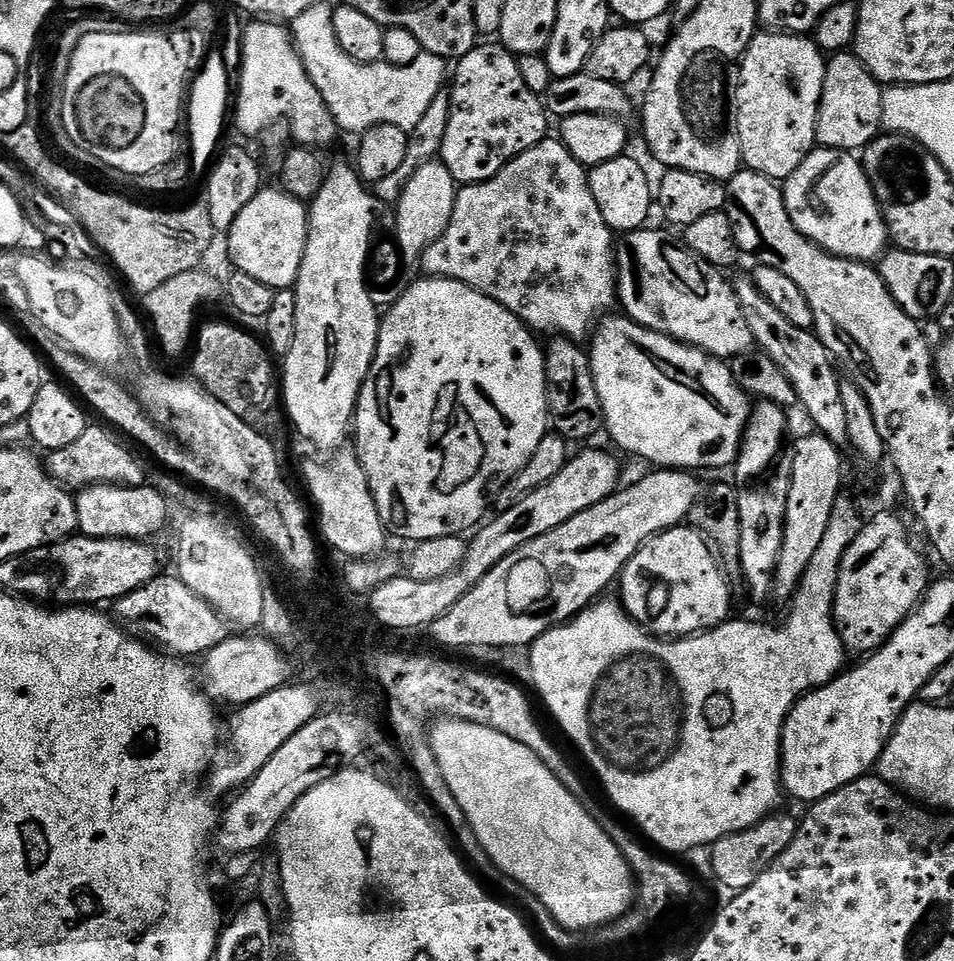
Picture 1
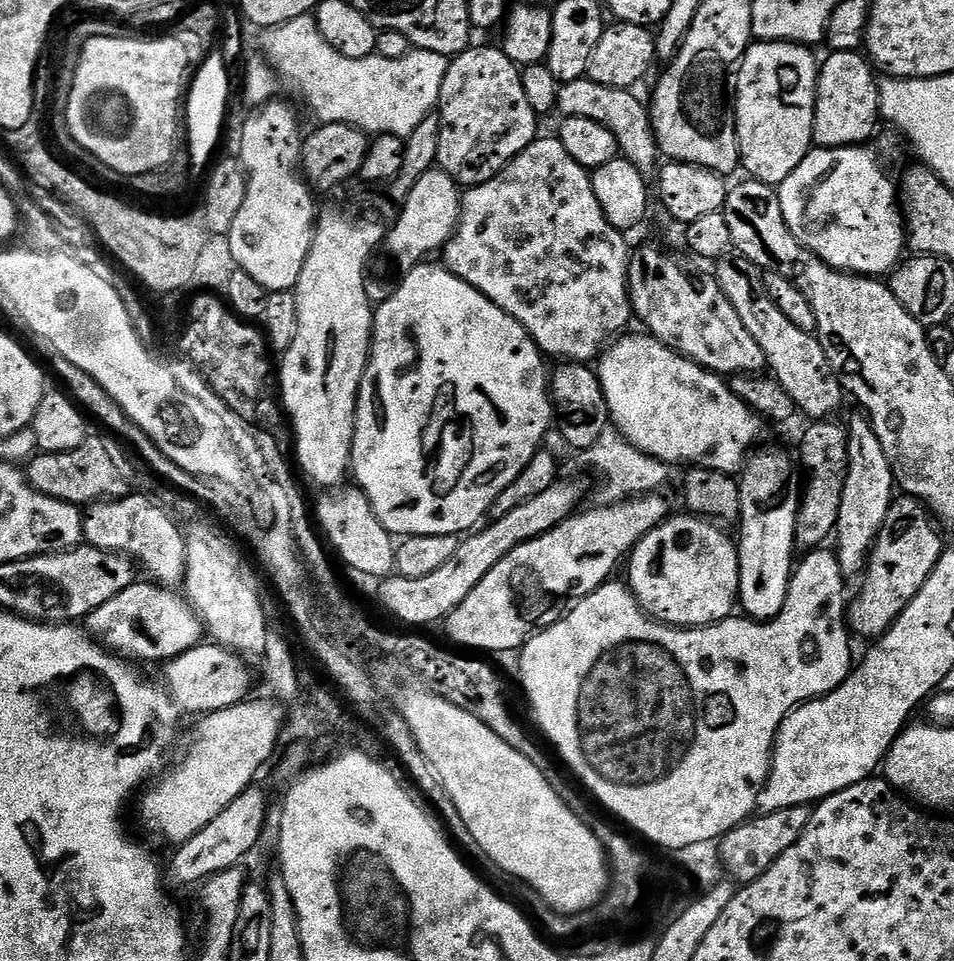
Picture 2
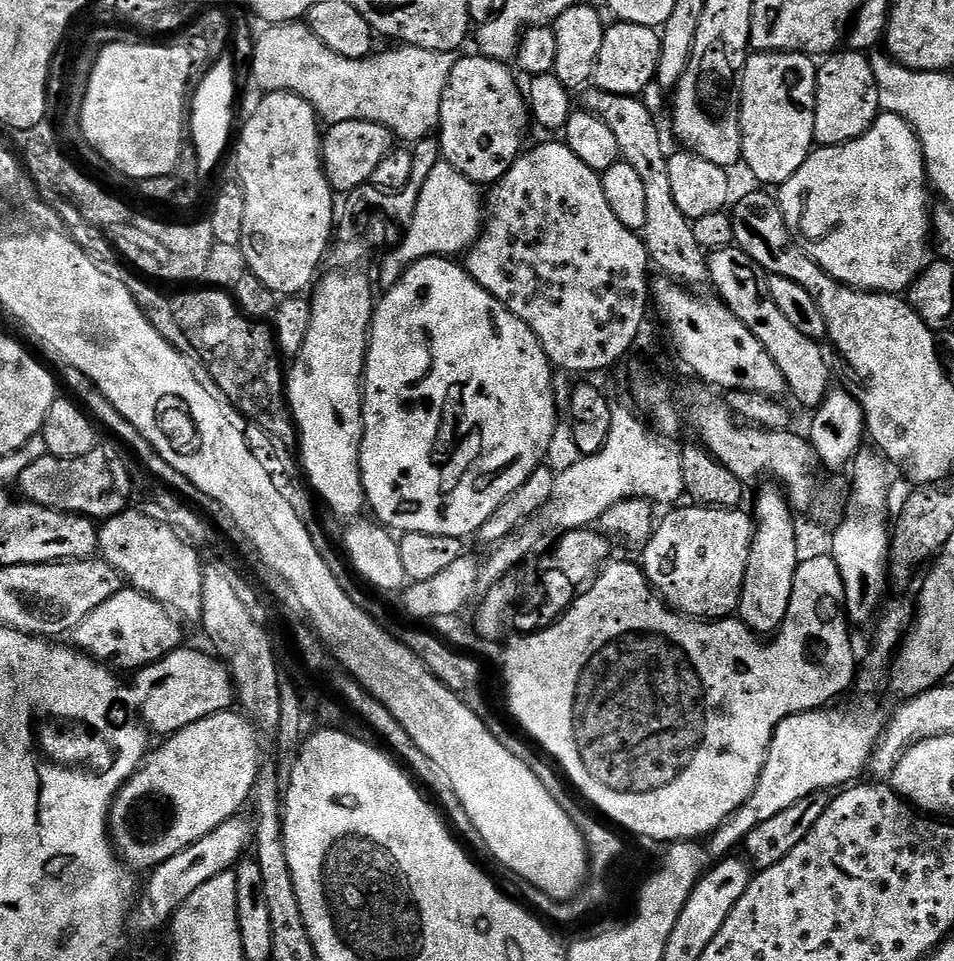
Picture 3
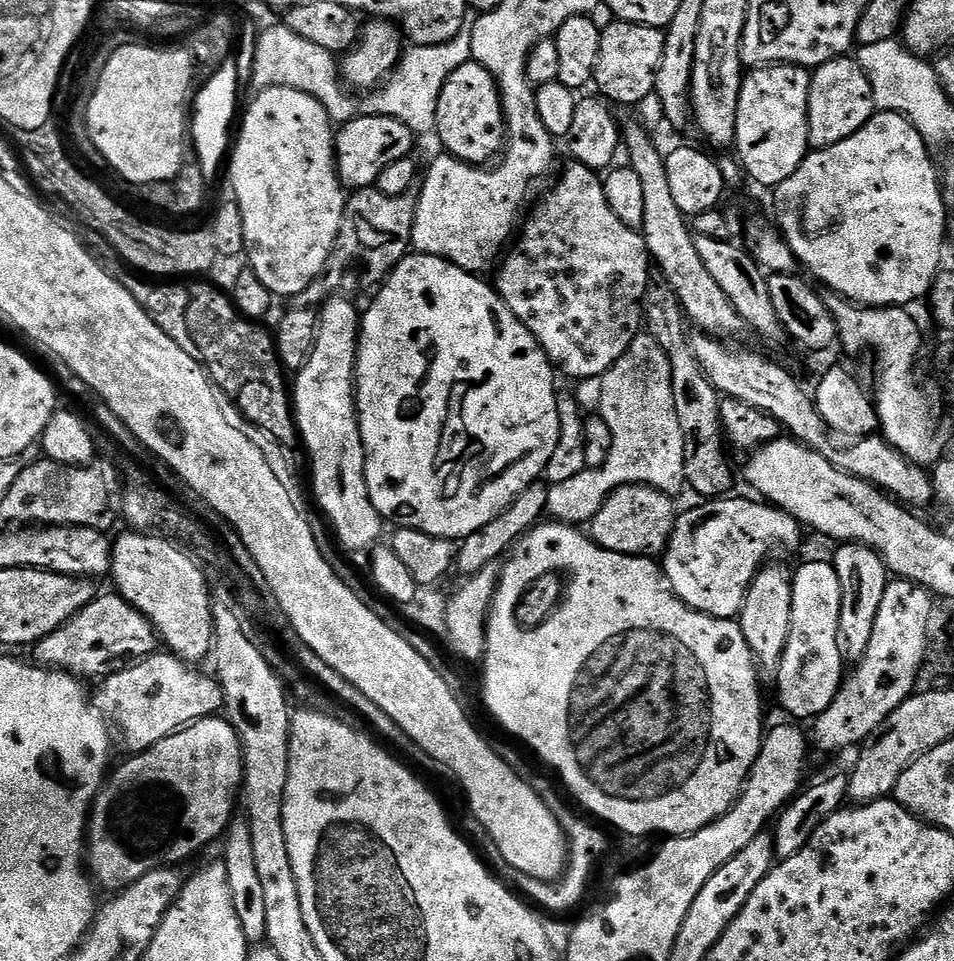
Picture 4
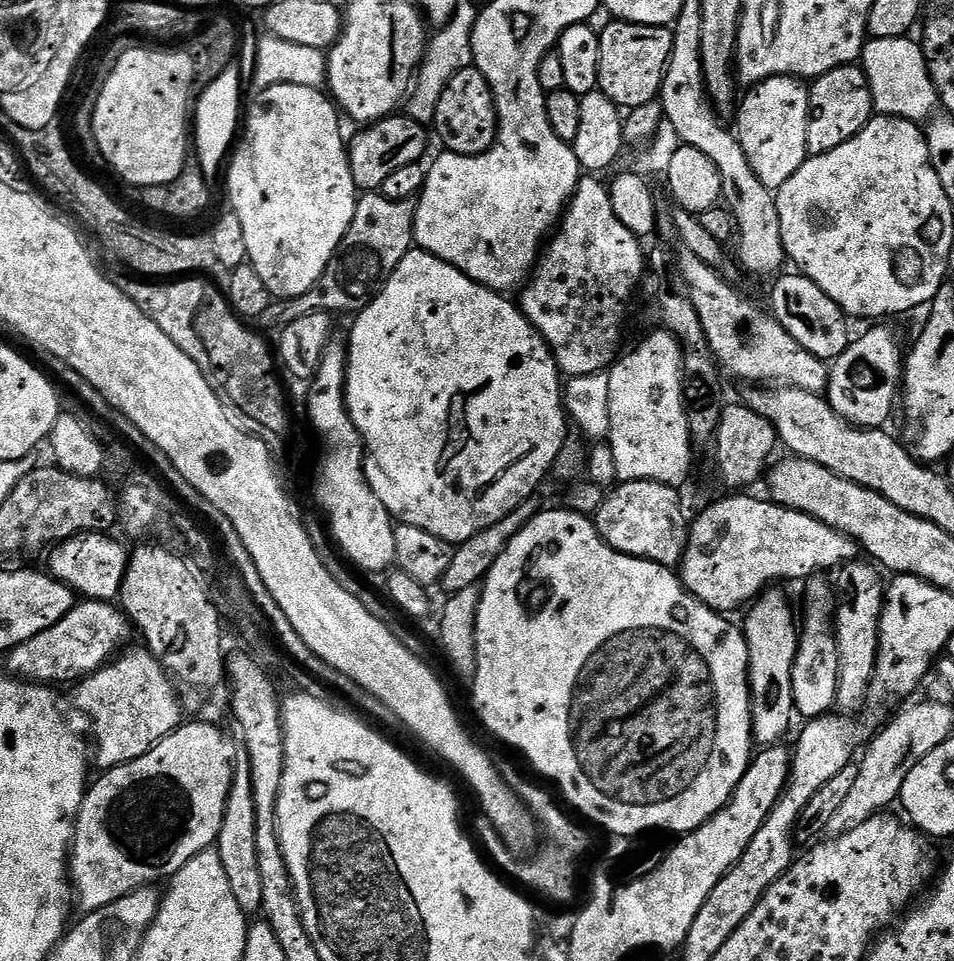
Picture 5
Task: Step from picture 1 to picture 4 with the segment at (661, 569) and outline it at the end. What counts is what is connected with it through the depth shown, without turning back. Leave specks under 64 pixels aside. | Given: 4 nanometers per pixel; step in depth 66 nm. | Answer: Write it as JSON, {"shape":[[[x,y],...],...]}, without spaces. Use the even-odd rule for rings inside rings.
{"shape":[[[737,494],[727,498],[712,498],[700,502],[697,508],[689,512],[682,511],[675,517],[672,536],[668,547],[662,553],[662,575],[668,582],[672,593],[696,612],[704,612],[719,620],[730,620],[739,617],[748,587],[757,572],[764,567],[771,552],[779,548],[796,548],[800,544],[802,526],[790,514],[767,502],[743,500]]]}

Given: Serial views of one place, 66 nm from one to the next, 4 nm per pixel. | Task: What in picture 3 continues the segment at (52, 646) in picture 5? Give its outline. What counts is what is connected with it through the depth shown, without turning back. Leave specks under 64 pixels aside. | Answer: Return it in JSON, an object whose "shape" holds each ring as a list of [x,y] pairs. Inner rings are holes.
{"shape":[[[124,586],[118,594],[114,594],[114,598],[106,598],[98,610],[90,610],[90,614],[86,614],[86,618],[82,618],[82,622],[78,622],[78,626],[70,633],[70,640],[84,655],[121,673],[132,674],[166,658],[181,647],[180,628],[181,621],[157,600],[131,586]]]}

